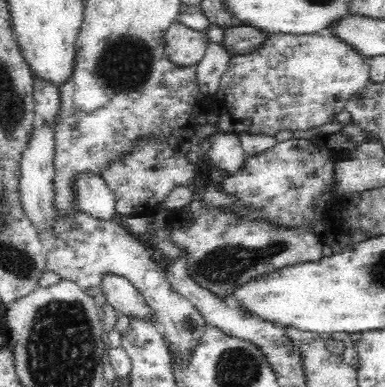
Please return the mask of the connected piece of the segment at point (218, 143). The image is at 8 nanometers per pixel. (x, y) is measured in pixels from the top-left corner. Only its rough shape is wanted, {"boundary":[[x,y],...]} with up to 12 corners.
{"boundary":[[224,132],[208,137],[207,159],[232,174],[246,160],[240,137]]}

